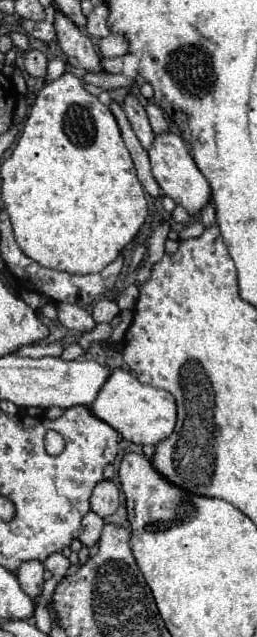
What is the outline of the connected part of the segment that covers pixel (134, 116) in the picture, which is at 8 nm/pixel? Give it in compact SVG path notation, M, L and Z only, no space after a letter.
M129 95L129 97L125 99L123 109L125 109L127 119L129 119L129 123L133 125L133 131L135 131L135 135L137 135L137 139L141 141L143 149L151 149L151 143L153 143L153 139L155 139L155 133L151 131L147 113L145 113L145 109L139 105L137 97Z

